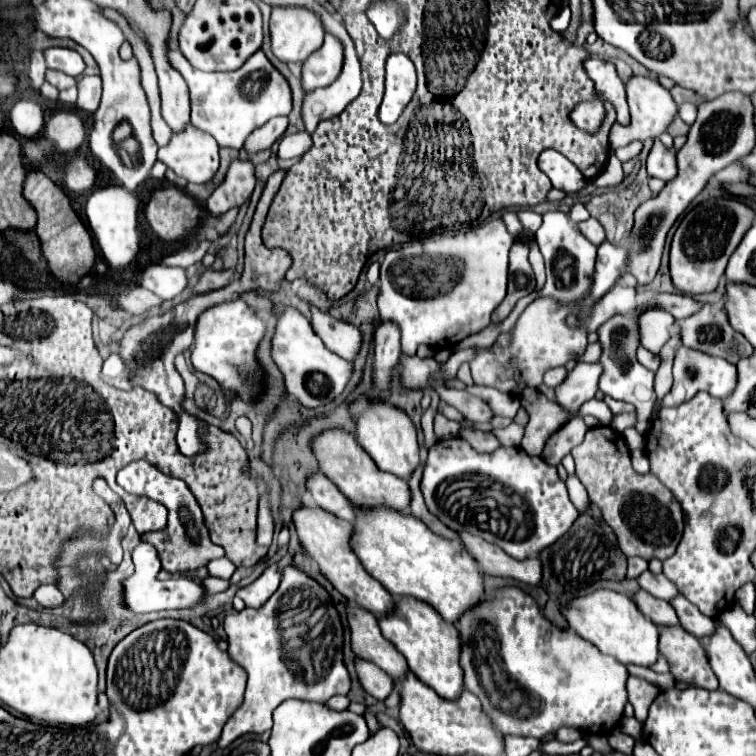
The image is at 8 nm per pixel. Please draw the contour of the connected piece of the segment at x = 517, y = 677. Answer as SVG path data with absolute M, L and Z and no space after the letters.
M502 587L486 593L478 605L462 613L456 629L462 641L460 665L464 669L464 687L480 699L482 711L498 733L542 739L558 727L578 727L584 733L602 733L612 731L620 721L624 705L628 703L626 667L600 653L572 629L560 629L548 623L538 609L538 603L520 587Z

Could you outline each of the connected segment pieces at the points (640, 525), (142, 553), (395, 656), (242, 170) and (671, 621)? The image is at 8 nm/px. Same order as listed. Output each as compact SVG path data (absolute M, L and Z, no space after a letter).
M594 427L594 429L588 429L584 441L572 449L572 457L574 457L574 463L576 463L576 475L580 477L582 485L586 487L588 491L588 497L592 503L596 503L606 519L608 525L612 525L616 537L618 537L618 545L622 549L622 553L626 557L642 557L646 561L650 559L668 559L678 543L680 543L680 537L682 537L682 529L684 529L684 515L682 515L682 507L680 503L674 499L674 495L670 493L668 487L664 487L656 477L652 477L650 473L646 475L640 475L632 469L632 463L630 463L630 453L628 453L628 447L626 447L626 441L624 441L624 435L614 431L612 427Z
M140 540L132 552L132 560L135 566L134 573L122 583L124 585L124 605L132 613L184 609L184 607L194 607L198 601L204 599L204 589L196 579L180 577L180 579L160 581L154 577L154 566L161 566L161 563L156 549L149 543Z
M346 603L346 611L354 655L376 663L394 681L402 679L402 675L406 675L408 671L406 659L404 655L400 655L400 651L396 651L392 643L388 643L388 639L382 637L376 615L354 603Z
M236 159L236 161L232 161L228 171L226 171L224 181L206 199L208 209L214 215L222 215L230 207L242 205L252 195L254 183L256 183L254 163L250 159Z
M644 589L636 591L634 597L632 597L632 601L642 611L642 615L646 615L648 619L652 619L658 627L662 627L662 625L678 625L676 611L672 611L672 607L670 607L668 601L652 597Z

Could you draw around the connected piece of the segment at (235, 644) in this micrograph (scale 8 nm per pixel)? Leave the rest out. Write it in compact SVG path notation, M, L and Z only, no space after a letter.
M296 567L282 569L282 581L276 593L260 609L242 609L240 613L224 619L224 631L228 635L228 655L248 673L248 685L244 703L226 721L218 745L224 749L234 739L246 733L264 733L272 727L274 709L286 699L300 699L312 703L326 703L334 695L348 695L350 675L342 665L342 623L334 609L334 603L324 587Z

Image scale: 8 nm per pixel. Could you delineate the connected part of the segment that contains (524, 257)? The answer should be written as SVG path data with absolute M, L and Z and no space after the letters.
M518 239L512 243L510 267L508 267L508 271L510 271L508 293L506 293L504 301L492 313L492 323L504 321L510 315L510 311L514 309L514 305L518 303L518 299L522 299L524 295L530 295L534 291L536 281L534 281L534 271L528 263L528 251L530 251L530 245L524 239Z

